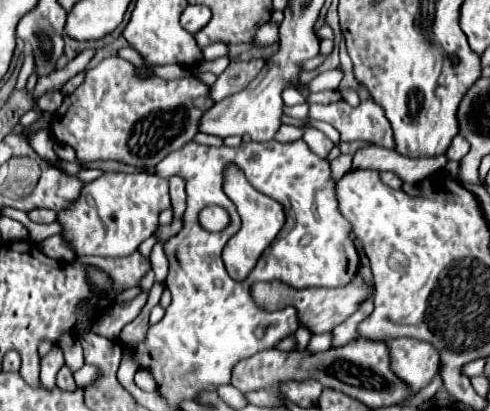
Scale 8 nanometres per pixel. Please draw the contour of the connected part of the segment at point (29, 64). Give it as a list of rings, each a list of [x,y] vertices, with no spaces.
[[[32,54],[27,55],[18,75],[16,89],[19,90],[25,88],[28,78],[33,72],[34,66],[34,56]]]

